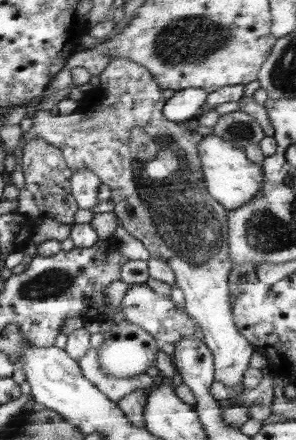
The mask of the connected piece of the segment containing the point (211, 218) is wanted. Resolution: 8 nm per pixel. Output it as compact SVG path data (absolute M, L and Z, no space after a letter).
M115 57L111 59L105 72L98 76L100 78L100 85L97 89L102 89L102 103L108 103L114 107L114 115L98 115L98 111L84 111L88 115L78 115L75 111L69 115L52 115L51 111L44 111L40 109L36 111L33 116L32 128L28 133L22 135L22 139L25 143L32 141L33 139L44 139L46 143L58 147L64 155L64 161L66 161L66 167L73 171L81 169L89 169L93 171L101 179L101 183L108 185L111 189L110 199L114 202L113 213L122 222L122 227L125 231L141 241L146 249L151 253L152 257L165 261L175 273L175 284L182 289L185 295L185 312L195 319L200 331L202 332L202 341L205 342L209 349L213 353L214 359L217 359L217 375L216 379L223 383L226 387L235 387L235 385L242 384L242 376L244 371L248 369L252 354L255 352L254 346L249 342L244 334L237 329L235 317L233 316L232 308L232 296L230 295L230 289L228 288L228 277L232 271L233 263L229 260L229 212L223 207L221 202L214 198L209 192L209 188L205 185L205 174L201 165L201 158L198 157L198 144L202 140L202 136L194 135L194 132L188 131L184 127L183 123L174 123L169 121L164 115L164 108L166 106L166 99L163 96L163 90L157 79L150 74L150 71L145 66L138 65L137 62L130 61L128 57Z

